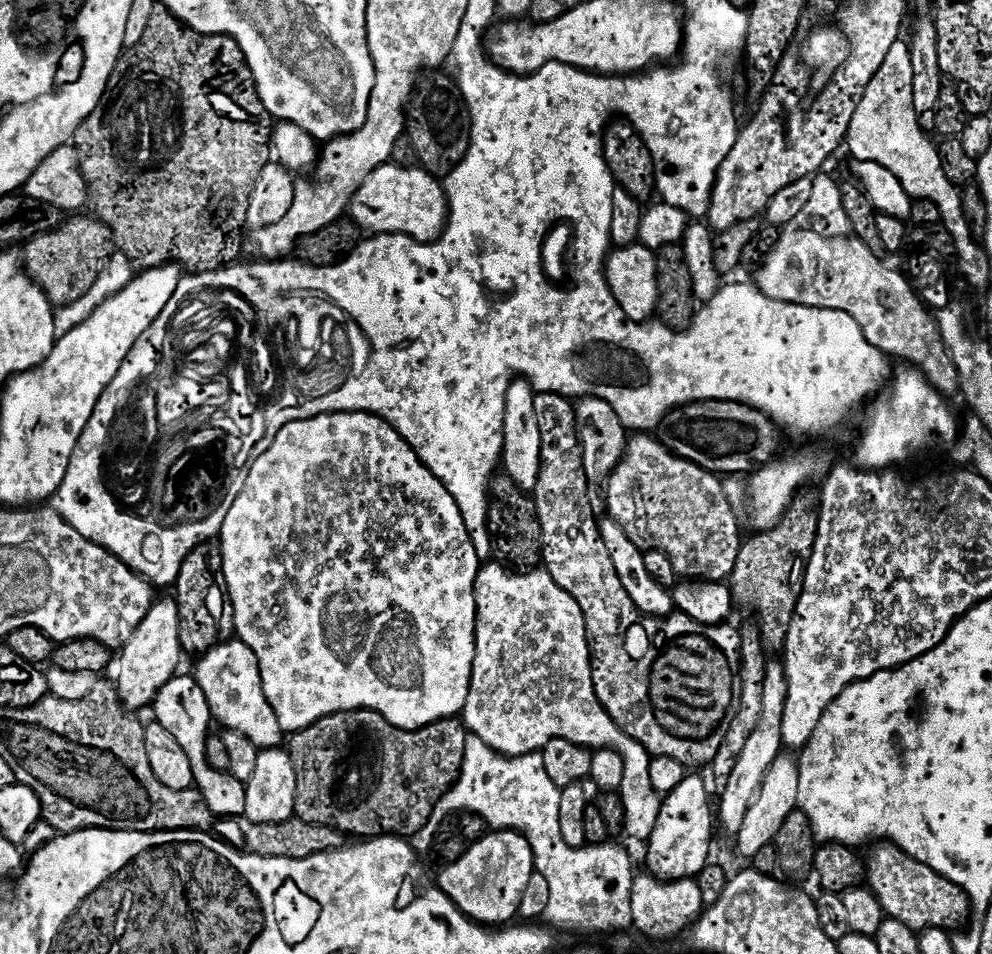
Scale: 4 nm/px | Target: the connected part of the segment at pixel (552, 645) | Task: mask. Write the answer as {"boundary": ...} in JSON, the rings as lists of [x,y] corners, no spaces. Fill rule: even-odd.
{"boundary":[[[485,563],[476,579],[476,649],[474,650],[474,670],[470,694],[466,698],[466,706],[462,713],[462,723],[475,739],[486,742],[495,752],[504,756],[530,756],[539,753],[551,740],[581,743],[580,736],[617,736],[621,730],[610,718],[610,714],[598,702],[598,694],[594,690],[592,677],[592,646],[588,643],[588,627],[582,614],[582,606],[554,582],[547,570],[509,570],[503,563]]]}

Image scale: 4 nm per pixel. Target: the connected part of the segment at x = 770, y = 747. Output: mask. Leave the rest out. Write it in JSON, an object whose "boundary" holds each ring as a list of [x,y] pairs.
{"boundary":[[[769,663],[766,669],[766,682],[762,686],[762,718],[758,718],[758,727],[746,742],[738,763],[730,773],[730,778],[722,785],[724,792],[718,796],[718,824],[729,832],[729,837],[736,837],[742,830],[742,822],[746,822],[746,814],[750,806],[754,806],[754,798],[758,798],[758,790],[762,790],[762,782],[774,766],[774,762],[782,755],[784,739],[782,738],[782,714],[786,711],[786,692],[788,682],[783,663]]]}

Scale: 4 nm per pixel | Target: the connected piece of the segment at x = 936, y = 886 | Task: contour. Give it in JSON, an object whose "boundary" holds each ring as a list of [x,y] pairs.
{"boundary":[[[880,842],[866,856],[866,884],[884,908],[885,917],[900,920],[923,934],[929,928],[953,930],[970,916],[968,895],[942,874],[930,870],[922,862],[910,858],[896,844]]]}

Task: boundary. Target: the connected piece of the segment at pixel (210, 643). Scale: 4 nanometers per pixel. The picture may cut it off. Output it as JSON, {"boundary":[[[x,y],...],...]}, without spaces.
{"boundary":[[[209,542],[198,546],[182,562],[182,570],[174,585],[174,599],[178,606],[178,634],[180,646],[185,653],[199,658],[215,648],[222,638],[228,638],[236,631],[234,606],[226,586],[224,559],[219,543]]]}

